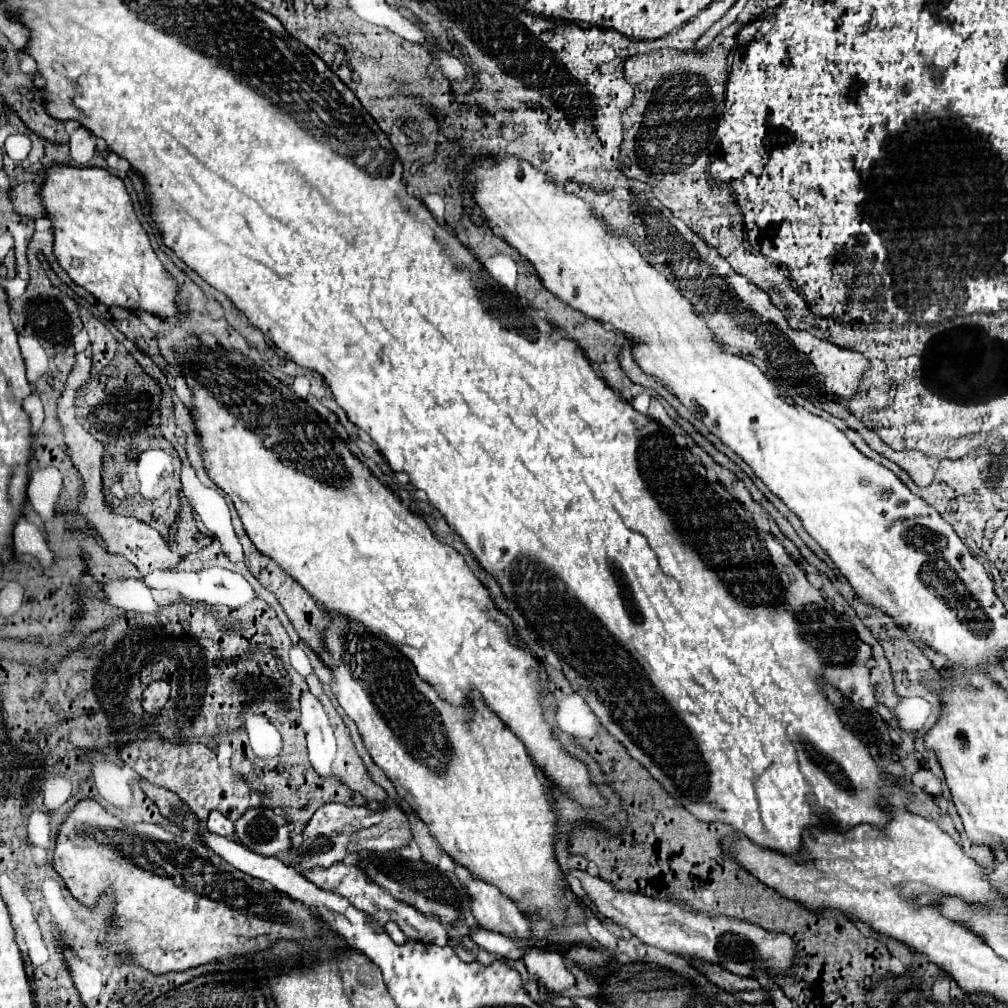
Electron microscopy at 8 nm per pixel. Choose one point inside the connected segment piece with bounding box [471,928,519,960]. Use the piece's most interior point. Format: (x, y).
(491, 941)

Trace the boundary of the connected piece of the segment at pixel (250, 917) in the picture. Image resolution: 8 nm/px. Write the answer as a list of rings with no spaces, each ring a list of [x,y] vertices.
[[[81,800],[63,822],[53,856],[53,868],[61,874],[71,894],[83,904],[95,904],[105,888],[113,888],[117,904],[107,946],[111,952],[133,956],[139,966],[153,974],[187,970],[225,956],[261,950],[279,938],[309,942],[317,932],[315,920],[303,904],[279,896],[275,888],[263,890],[261,880],[247,880],[247,874],[231,868],[213,850],[155,824],[123,824],[105,812],[105,808],[95,800]]]

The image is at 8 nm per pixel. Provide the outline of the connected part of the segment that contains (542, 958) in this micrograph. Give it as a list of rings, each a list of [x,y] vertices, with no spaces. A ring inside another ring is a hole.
[[[529,946],[523,952],[521,960],[525,962],[527,972],[553,994],[563,994],[565,990],[575,986],[575,976],[565,968],[563,958],[553,950]]]

